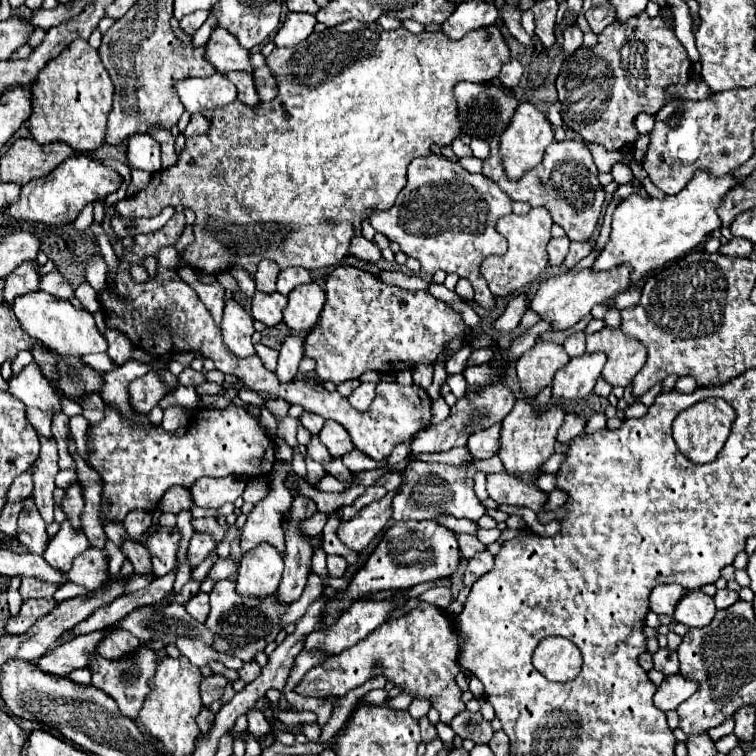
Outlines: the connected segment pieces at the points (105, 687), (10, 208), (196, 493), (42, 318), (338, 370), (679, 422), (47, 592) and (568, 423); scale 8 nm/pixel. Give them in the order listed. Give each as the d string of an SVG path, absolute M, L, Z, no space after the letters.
M140 643L132 655L128 657L122 657L122 659L104 659L102 655L94 653L88 661L88 669L92 671L92 685L98 687L100 691L104 691L106 695L110 695L116 703L118 703L118 709L122 715L130 717L130 719L136 719L138 717L138 711L146 699L146 695L150 693L150 687L148 687L148 681L152 679L154 671L156 671L156 665L158 665L158 657L156 657L156 651L150 649L148 645Z
M78 153L66 159L64 163L60 163L50 175L24 183L20 189L18 201L8 203L2 215L12 221L22 219L22 221L34 221L44 225L66 225L68 221L72 223L76 219L76 215L86 203L104 199L106 195L114 193L120 187L120 181L122 177L114 169Z
M200 477L192 487L190 487L190 495L194 499L196 505L200 507L208 507L208 509L218 509L228 501L236 501L238 497L242 497L246 487L246 479L244 477Z
M30 291L26 295L16 297L14 301L14 313L18 315L18 321L22 325L22 329L42 341L46 347L50 347L52 351L60 353L60 355L86 355L86 353L104 353L108 349L108 341L104 339L104 335L96 329L94 317L84 311L84 309L76 309L70 301L66 299L58 299L52 297L46 291Z
M340 265L336 267L324 285L326 291L326 305L322 309L318 327L310 331L310 335L304 341L304 355L316 361L316 375L322 381L342 383L346 379L358 379L366 371L378 371L378 373L394 373L412 369L418 363L434 363L448 343L452 339L466 339L470 335L470 327L464 323L460 311L452 309L442 299L436 299L430 291L406 291L396 285L384 283L378 275L350 267Z
M708 397L708 399L702 399L698 403L694 403L692 407L684 409L674 419L674 425L672 425L672 433L674 433L674 441L678 445L678 451L686 459L690 459L692 463L710 463L710 461L714 461L718 451L724 447L724 443L730 435L730 427L732 427L734 419L736 419L736 411L724 399Z
M22 579L22 585L20 585L22 599L50 597L54 591L56 591L56 587L50 587L50 583L38 583L38 579Z
M568 413L564 417L564 423L558 431L558 441L562 445L570 445L570 441L574 441L574 437L578 437L578 433L582 433L586 427L586 419L574 415L574 413Z

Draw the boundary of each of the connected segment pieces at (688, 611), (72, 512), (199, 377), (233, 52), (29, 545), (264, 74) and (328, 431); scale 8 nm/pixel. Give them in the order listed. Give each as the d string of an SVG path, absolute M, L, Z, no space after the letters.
M700 589L688 591L674 609L674 619L688 627L704 627L716 613L714 599L702 593Z
M78 481L66 491L66 499L64 499L62 507L64 507L64 513L70 519L70 523L74 523L74 527L80 529L82 527L80 525L80 513L84 507L84 497L82 497L82 487Z
M186 367L186 369L178 375L178 381L180 381L180 385L194 385L194 387L196 387L196 385L206 383L206 377L204 377L204 373L198 373L198 371Z
M216 27L204 47L204 57L218 73L224 71L250 71L250 53L238 47L238 41L228 31Z
M30 497L24 501L24 509L18 519L18 541L28 549L32 555L44 555L46 543L48 543L48 533L46 533L46 523L38 515L38 509L34 503L30 503Z
M262 53L252 55L252 69L254 69L252 75L254 75L254 85L256 85L256 91L258 91L260 103L266 103L266 101L274 99L274 95L278 93L276 79L274 79L272 73L268 73L268 67L266 67L266 61L264 61Z
M326 421L322 431L318 433L318 439L320 439L322 445L326 445L326 449L330 451L332 457L342 457L346 451L354 449L348 433L336 421Z

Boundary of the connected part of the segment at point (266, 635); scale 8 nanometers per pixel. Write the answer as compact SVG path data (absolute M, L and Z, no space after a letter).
M218 581L210 591L210 613L204 625L214 633L214 651L236 655L242 661L252 661L258 651L264 651L268 643L276 639L282 631L280 619L288 611L290 603L282 603L278 595L268 597L254 597L254 595L240 595L236 591L234 581Z

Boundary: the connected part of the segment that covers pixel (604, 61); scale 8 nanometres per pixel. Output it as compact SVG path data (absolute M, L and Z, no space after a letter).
M668 5L662 7L656 17L648 17L646 13L642 13L630 19L630 23L612 23L598 35L598 43L594 47L582 47L562 63L560 75L556 79L558 99L562 103L562 119L584 141L604 145L606 149L620 149L626 143L636 141L638 131L632 125L634 117L642 111L654 115L662 107L662 103L672 99L670 95L666 95L664 87L668 87L670 83L686 83L690 79L690 67L692 61L674 33L672 9Z

